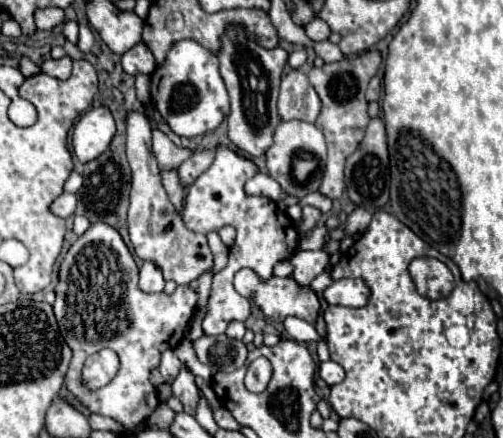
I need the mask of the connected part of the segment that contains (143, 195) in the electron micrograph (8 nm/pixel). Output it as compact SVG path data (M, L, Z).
M130 112L128 114L126 158L128 158L130 170L132 170L132 190L130 190L130 208L128 208L128 234L130 234L130 242L134 246L136 256L140 260L154 262L162 270L164 280L174 280L176 284L190 284L192 280L196 280L202 272L206 272L212 266L212 252L208 248L206 236L188 230L184 226L184 222L182 222L180 212L176 212L174 204L168 200L166 190L162 186L160 168L158 168L156 156L152 152L152 130L150 130L150 122L146 120L146 116L142 116L138 112Z

